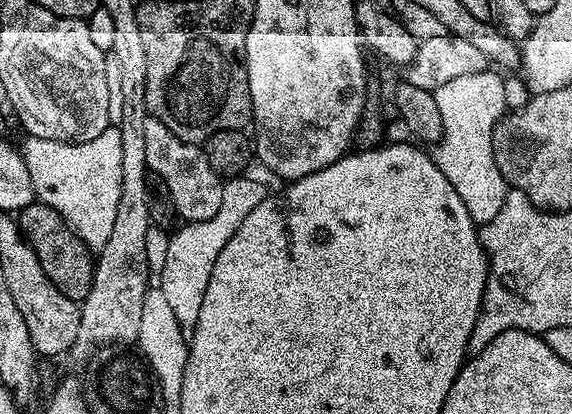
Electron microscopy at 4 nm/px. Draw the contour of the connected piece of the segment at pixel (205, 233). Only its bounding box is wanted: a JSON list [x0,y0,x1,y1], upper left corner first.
[158,175,265,327]

